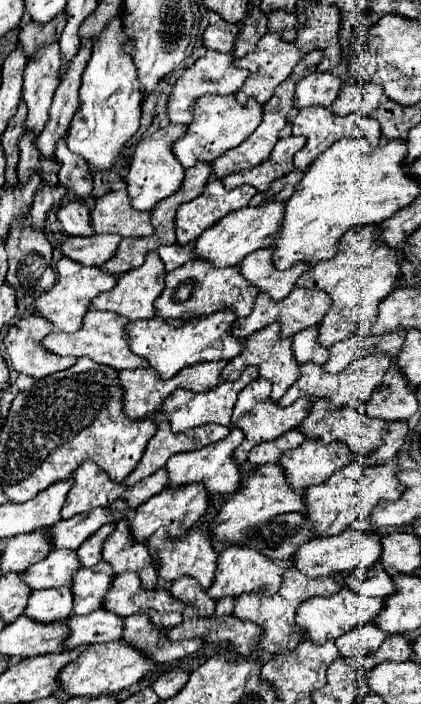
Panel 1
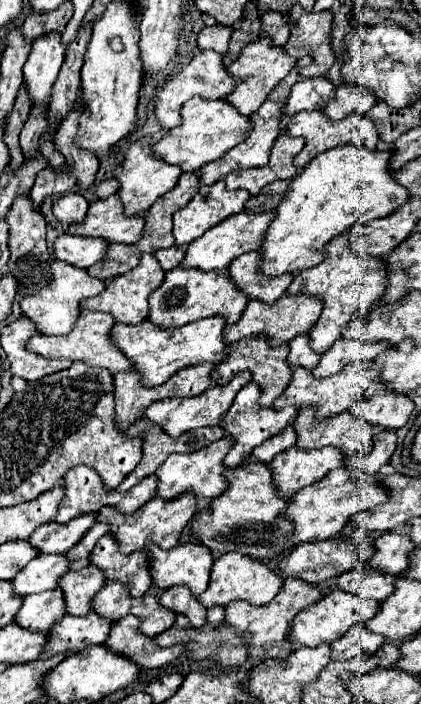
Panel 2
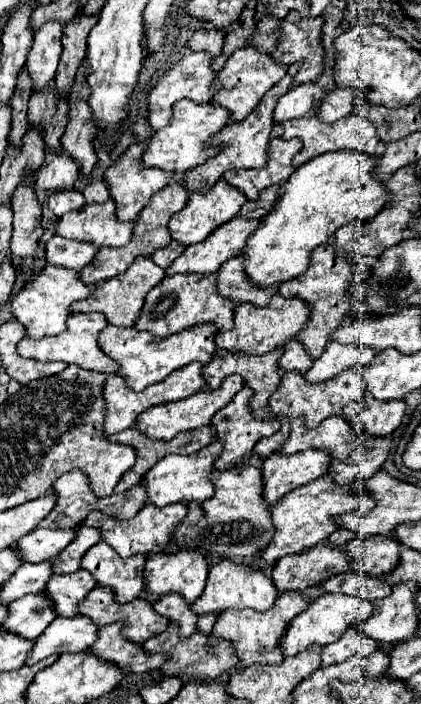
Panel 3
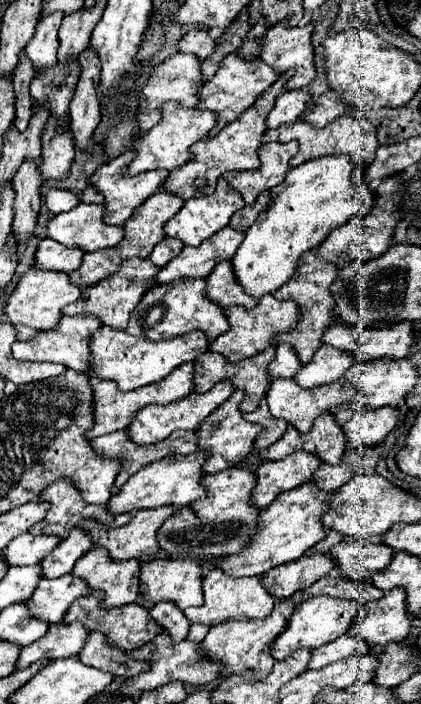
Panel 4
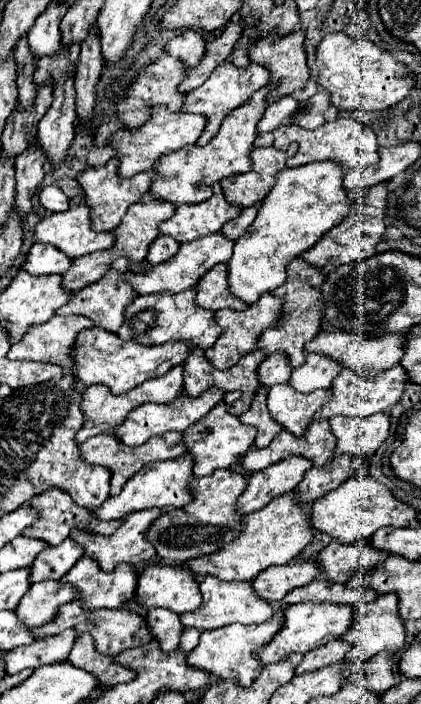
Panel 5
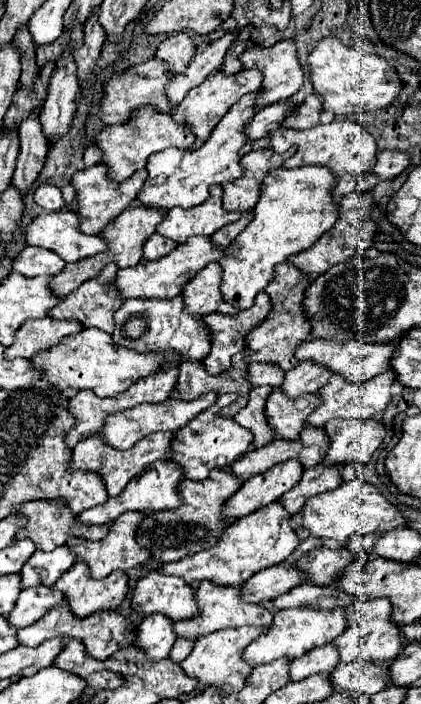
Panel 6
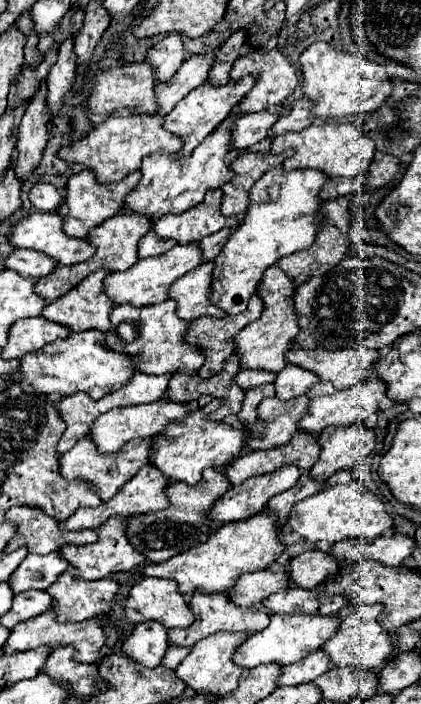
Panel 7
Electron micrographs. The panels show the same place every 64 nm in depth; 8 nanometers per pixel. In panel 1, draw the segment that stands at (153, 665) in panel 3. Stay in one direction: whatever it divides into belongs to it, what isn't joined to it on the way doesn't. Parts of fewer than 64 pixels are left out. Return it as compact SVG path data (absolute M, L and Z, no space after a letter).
M142 612L124 618L124 640L146 652L158 664L184 658L204 648L204 640L172 642L168 640L166 632L168 630L152 628L152 620L148 620L148 616L144 616Z

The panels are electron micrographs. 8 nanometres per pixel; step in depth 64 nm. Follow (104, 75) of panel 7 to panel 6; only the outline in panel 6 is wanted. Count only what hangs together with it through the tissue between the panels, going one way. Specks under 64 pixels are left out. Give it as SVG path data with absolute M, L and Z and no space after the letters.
M148 60L144 64L138 64L134 68L128 68L124 74L114 76L108 84L106 84L106 96L102 98L102 122L106 124L122 124L128 122L134 112L140 106L154 106L160 112L172 112L172 104L168 104L168 96L164 96L164 86L168 86L168 80L172 78L172 74L168 72L168 64L164 64L164 60Z

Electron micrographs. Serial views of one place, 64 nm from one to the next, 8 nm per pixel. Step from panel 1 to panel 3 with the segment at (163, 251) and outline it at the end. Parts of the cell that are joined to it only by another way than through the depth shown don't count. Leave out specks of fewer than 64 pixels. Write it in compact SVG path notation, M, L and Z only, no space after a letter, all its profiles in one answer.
M172 240L172 244L168 244L166 248L156 250L156 252L152 254L152 260L154 260L160 268L168 268L168 264L172 264L182 252L184 252L184 246Z

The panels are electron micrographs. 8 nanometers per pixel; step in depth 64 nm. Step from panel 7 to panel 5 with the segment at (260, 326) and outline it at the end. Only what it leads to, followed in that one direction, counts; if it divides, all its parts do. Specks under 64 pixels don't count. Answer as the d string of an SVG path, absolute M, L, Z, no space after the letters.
M294 258L290 264L288 264L288 278L286 282L272 290L274 296L282 298L284 300L284 318L280 320L280 324L276 328L270 328L262 334L260 338L260 350L264 348L266 354L274 354L278 350L286 352L290 356L290 362L292 366L300 366L304 364L306 360L306 354L304 354L304 344L308 344L308 340L314 340L320 332L320 324L322 324L322 310L324 310L324 300L322 300L322 292L320 292L320 286L324 284L326 280L326 272L308 264L306 260L302 258Z

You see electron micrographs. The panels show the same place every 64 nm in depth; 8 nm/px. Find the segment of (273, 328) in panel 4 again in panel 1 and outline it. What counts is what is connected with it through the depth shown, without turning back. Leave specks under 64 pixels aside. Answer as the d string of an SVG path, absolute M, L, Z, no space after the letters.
M294 288L290 296L286 296L284 300L272 300L270 296L264 296L260 294L256 298L256 304L254 304L254 310L250 316L246 318L238 318L234 322L234 336L238 338L246 338L262 328L266 328L268 324L274 324L274 322L280 322L282 324L282 336L290 338L294 336L296 332L304 330L304 328L312 328L316 324L320 324L320 320L324 318L324 312L328 312L328 308L332 306L332 300L328 300L328 292L320 292L318 288L316 290L310 290L310 288Z

